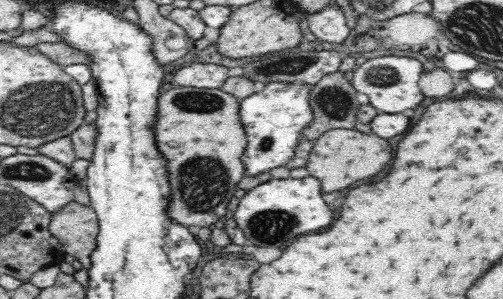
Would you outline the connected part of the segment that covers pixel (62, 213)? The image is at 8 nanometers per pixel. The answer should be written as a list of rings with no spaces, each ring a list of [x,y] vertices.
[[[76,202],[67,203],[51,216],[49,231],[60,241],[66,255],[74,256],[84,268],[88,269],[91,266],[92,253],[96,250],[99,233],[98,217],[92,205],[85,206]]]

